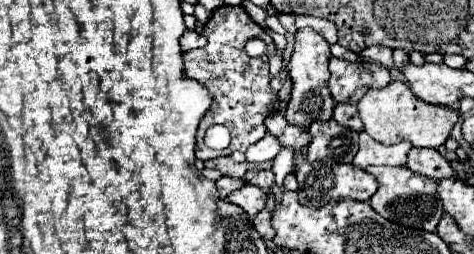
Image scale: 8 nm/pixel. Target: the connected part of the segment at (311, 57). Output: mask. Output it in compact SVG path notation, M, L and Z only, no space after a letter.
M299 29L295 35L295 51L291 55L291 61L287 65L289 69L289 77L293 79L293 91L291 91L291 99L289 105L285 109L285 119L289 125L297 125L301 129L307 129L311 123L315 121L329 121L333 117L333 99L329 93L329 69L327 69L327 61L329 61L331 53L329 53L329 43L315 33L313 29Z

